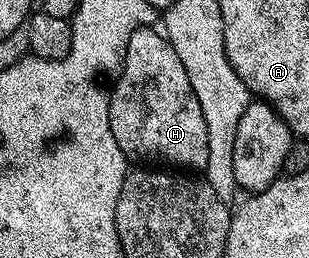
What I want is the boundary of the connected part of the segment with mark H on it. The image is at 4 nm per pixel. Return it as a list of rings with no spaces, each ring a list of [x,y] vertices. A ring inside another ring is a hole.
[[[159,28],[136,29],[130,35],[119,74],[110,89],[108,114],[110,131],[114,131],[114,139],[125,157],[145,157],[148,163],[165,161],[168,167],[189,165],[192,171],[207,170],[210,147],[202,107],[198,107],[182,59],[178,59]]]

